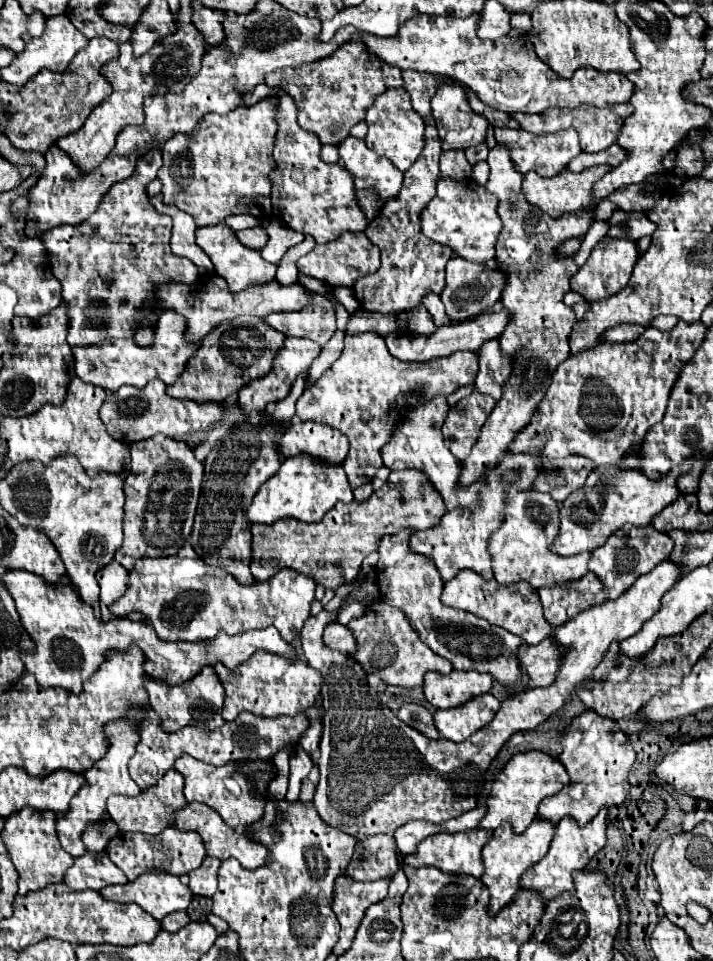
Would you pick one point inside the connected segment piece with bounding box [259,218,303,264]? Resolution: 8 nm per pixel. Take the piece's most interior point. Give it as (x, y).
(280, 237)

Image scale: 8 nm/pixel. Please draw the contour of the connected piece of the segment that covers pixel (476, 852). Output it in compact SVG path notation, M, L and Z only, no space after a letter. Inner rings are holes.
M465 830L465 832L455 832L455 834L435 834L431 838L425 838L415 854L407 856L407 864L413 868L421 866L437 866L443 872L449 874L471 874L471 876L483 876L483 858L481 850L489 842L493 830Z

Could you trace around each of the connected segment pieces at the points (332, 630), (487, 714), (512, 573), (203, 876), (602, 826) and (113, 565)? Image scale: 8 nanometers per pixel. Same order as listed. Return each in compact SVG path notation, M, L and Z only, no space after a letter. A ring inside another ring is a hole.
M337 620L335 622L329 622L327 628L325 628L325 634L323 634L323 640L325 644L331 648L331 650L339 650L339 652L345 652L345 654L355 654L357 650L357 642L355 642L355 636L351 634L351 630L343 624L339 624Z
M481 694L463 706L437 710L435 726L443 738L463 742L473 732L487 726L495 718L499 706L501 704L493 694Z
M533 488L523 490L507 498L507 514L503 526L491 536L489 552L493 556L493 572L499 584L509 586L527 582L533 588L561 586L563 582L575 582L587 574L587 562L591 552L575 556L557 556L551 552L555 534L559 534L559 504L551 494L535 492Z
M207 856L199 868L195 868L189 876L189 888L197 896L213 896L217 890L217 870L221 862L217 858Z
M609 808L601 810L587 826L579 826L573 818L563 818L559 822L559 830L557 830L557 834L555 834L555 838L551 842L551 848L545 854L545 858L541 858L535 866L531 866L531 870L527 870L527 874L523 874L521 888L539 890L545 900L555 898L563 890L571 890L573 892L571 872L573 870L581 870L583 866L587 866L587 862L593 858L593 854L605 846L607 814L609 814Z
M111 560L99 574L97 574L99 582L101 582L101 618L107 622L113 618L109 606L111 602L115 602L115 598L119 598L123 594L123 590L127 590L127 578L129 578L129 570L123 568L119 562Z

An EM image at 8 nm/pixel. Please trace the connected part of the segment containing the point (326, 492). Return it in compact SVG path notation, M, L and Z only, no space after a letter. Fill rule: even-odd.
M299 454L299 458L285 458L283 466L275 476L271 476L255 494L251 506L247 508L247 518L259 524L273 524L281 518L297 518L303 522L319 522L331 506L337 502L351 502L353 492L349 488L343 466L323 466L307 454Z

